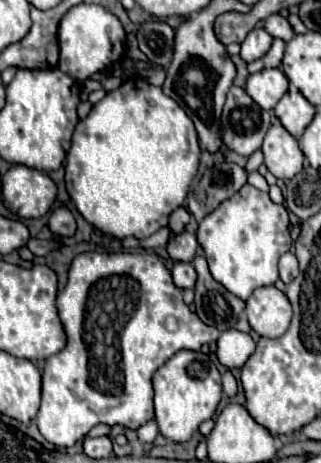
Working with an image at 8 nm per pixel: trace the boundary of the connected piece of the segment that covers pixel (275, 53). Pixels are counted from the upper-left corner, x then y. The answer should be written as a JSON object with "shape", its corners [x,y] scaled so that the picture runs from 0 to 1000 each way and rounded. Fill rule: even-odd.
{"shape":[[[854,84],[847,106],[841,106],[822,123],[810,123],[810,127],[798,127],[798,132],[785,132],[785,136],[773,140],[773,158],[798,158],[798,153],[835,149],[835,145],[872,145],[879,119],[885,119],[885,97],[891,97],[891,93],[885,93],[879,84]]]}

